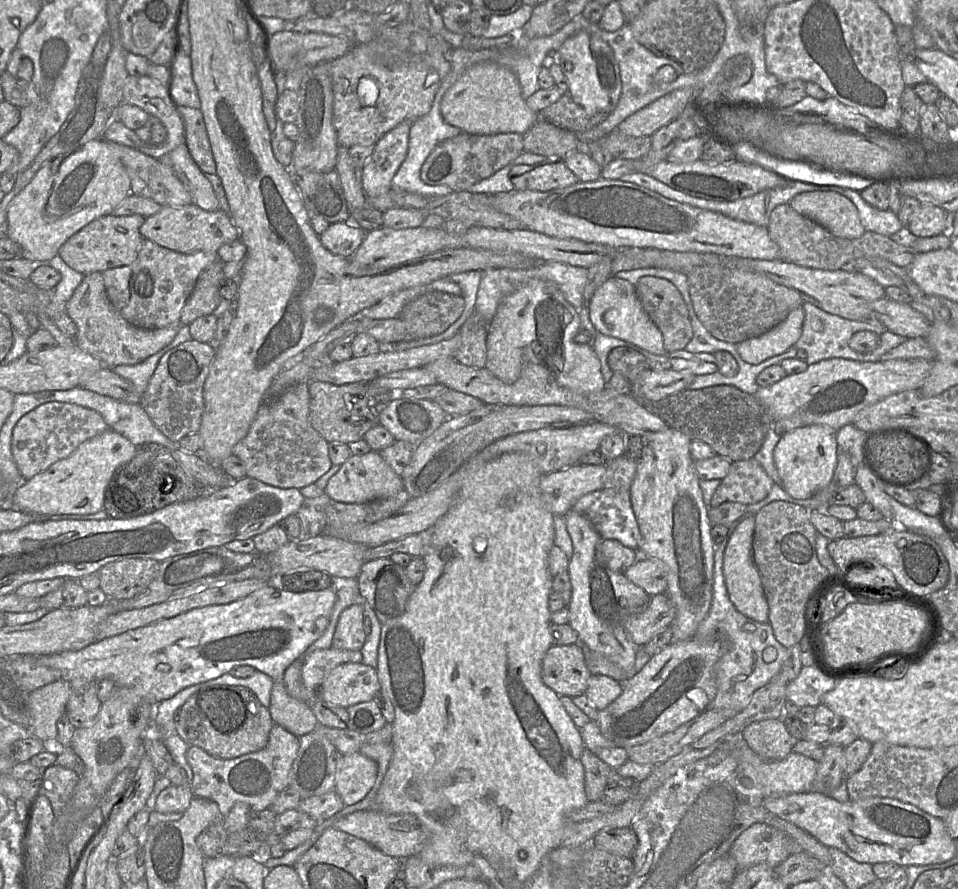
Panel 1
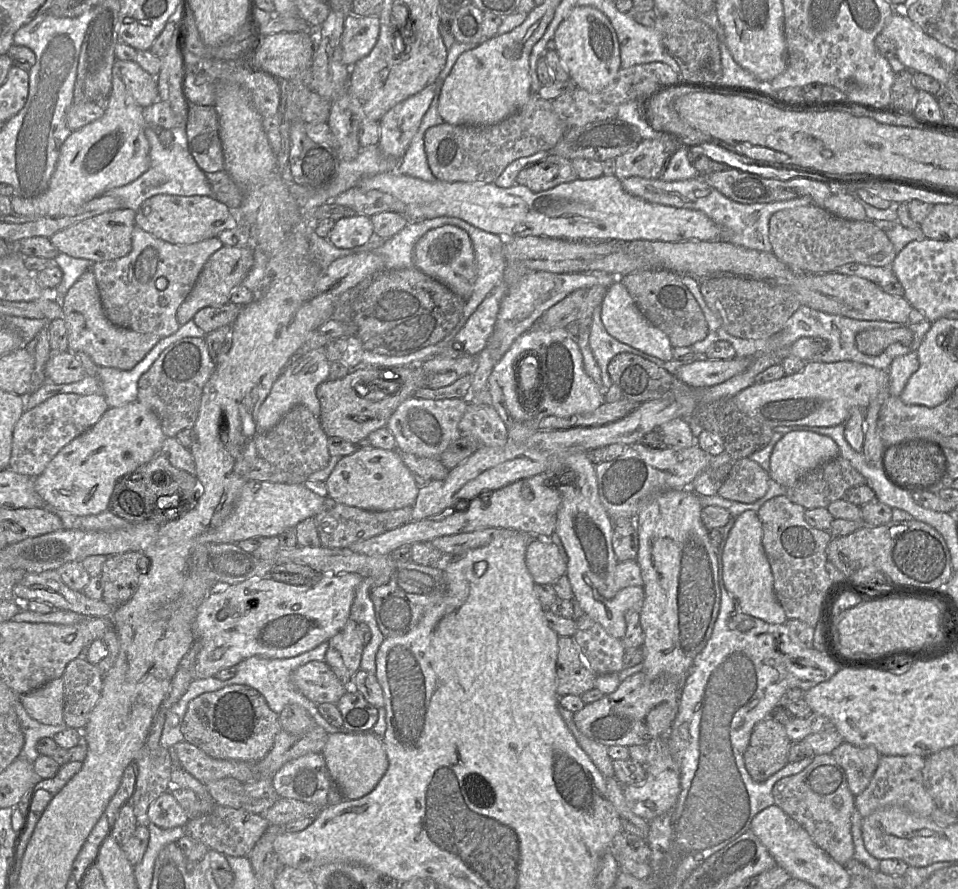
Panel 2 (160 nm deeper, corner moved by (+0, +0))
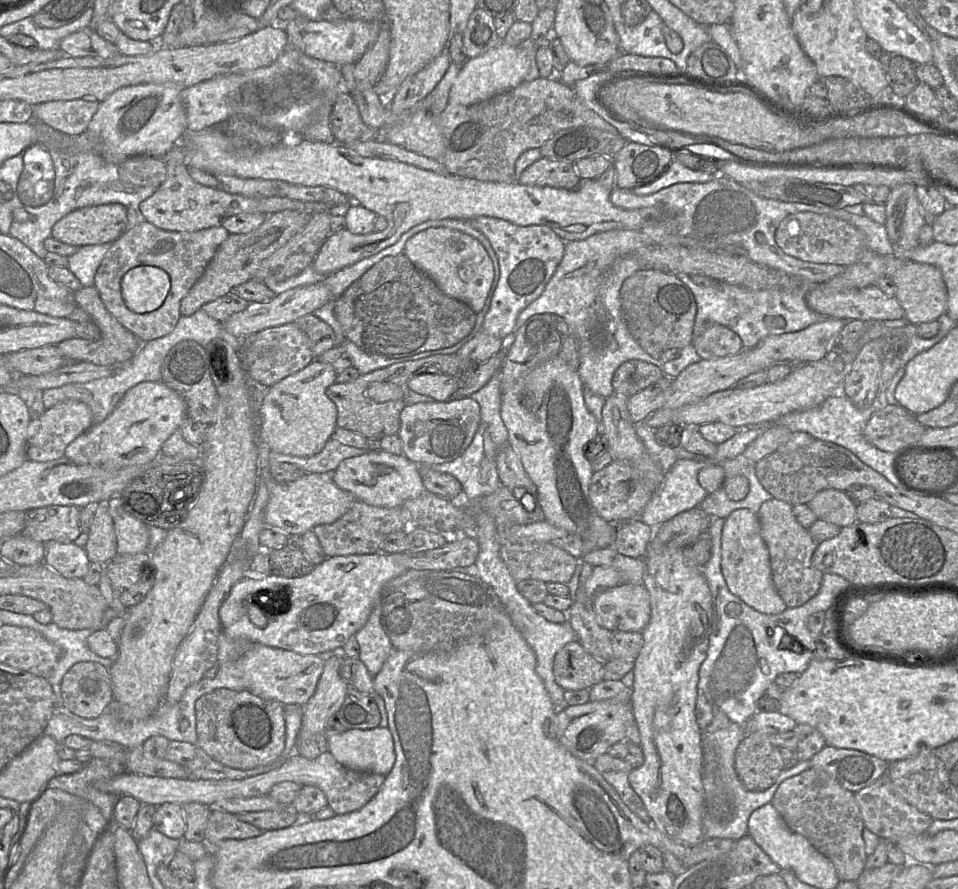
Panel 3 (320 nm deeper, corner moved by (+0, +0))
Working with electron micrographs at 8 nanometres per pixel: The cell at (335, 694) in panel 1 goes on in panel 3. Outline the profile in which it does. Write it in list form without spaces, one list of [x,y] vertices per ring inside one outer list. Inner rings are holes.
[[[256,643],[238,659],[237,669],[245,687],[254,695],[265,700],[279,701],[283,705],[304,705],[316,690],[324,663],[317,655],[302,655]]]

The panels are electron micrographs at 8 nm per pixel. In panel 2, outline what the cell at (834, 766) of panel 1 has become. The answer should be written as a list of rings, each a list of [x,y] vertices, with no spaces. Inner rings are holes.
[[[831,754],[814,756],[812,763],[803,771],[778,781],[773,787],[772,794],[775,805],[804,828],[815,844],[833,860],[844,866],[853,859],[854,844],[851,834],[851,816],[855,810],[855,796],[848,787],[845,771]]]

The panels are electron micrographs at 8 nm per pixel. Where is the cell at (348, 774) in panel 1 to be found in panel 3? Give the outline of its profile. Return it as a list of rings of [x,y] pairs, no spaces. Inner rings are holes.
[[[388,727],[349,729],[327,735],[328,750],[344,766],[387,776],[395,763],[393,737]]]

